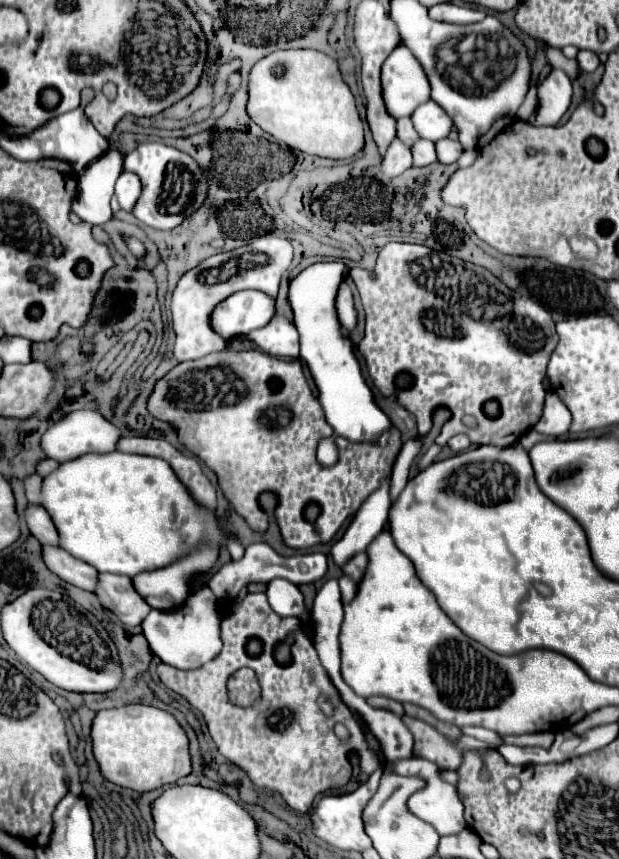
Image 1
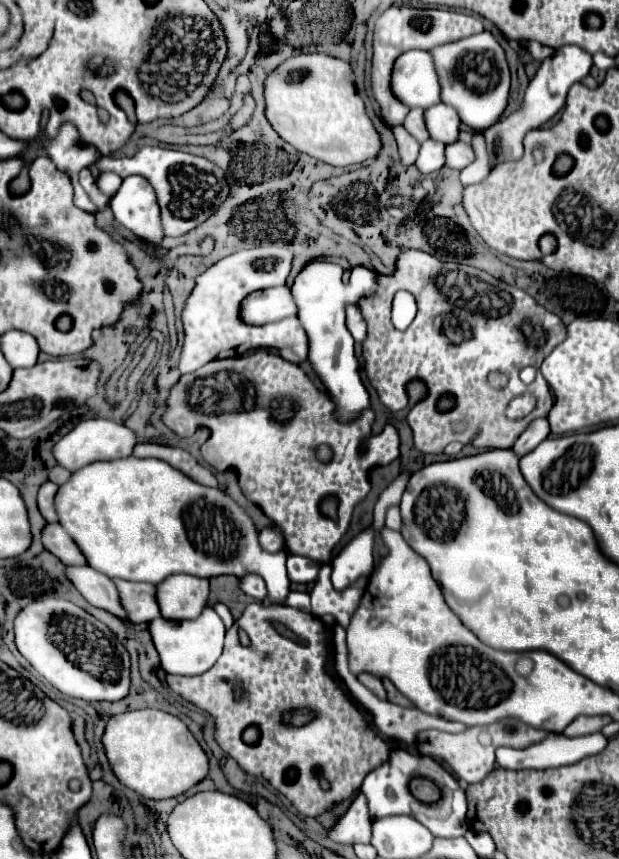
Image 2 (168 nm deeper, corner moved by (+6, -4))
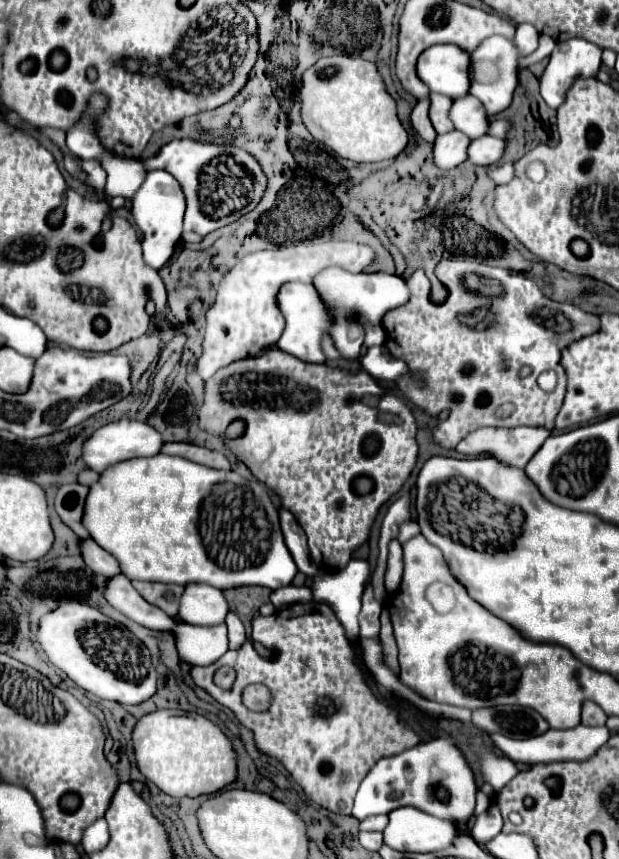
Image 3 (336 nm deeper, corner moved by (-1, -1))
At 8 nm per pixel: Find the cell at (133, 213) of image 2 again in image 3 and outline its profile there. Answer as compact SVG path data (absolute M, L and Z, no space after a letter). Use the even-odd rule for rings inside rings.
M149 171L145 183L133 199L133 217L143 233L143 259L149 267L161 269L171 259L175 245L181 239L181 221L185 213L185 197L179 181L167 171Z

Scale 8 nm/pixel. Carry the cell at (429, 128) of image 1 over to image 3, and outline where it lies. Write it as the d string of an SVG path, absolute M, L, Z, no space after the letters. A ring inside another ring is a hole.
M465 95L461 99L455 99L449 117L455 123L455 129L463 131L471 139L487 135L487 127L489 127L487 111L483 109L483 103L477 97Z

